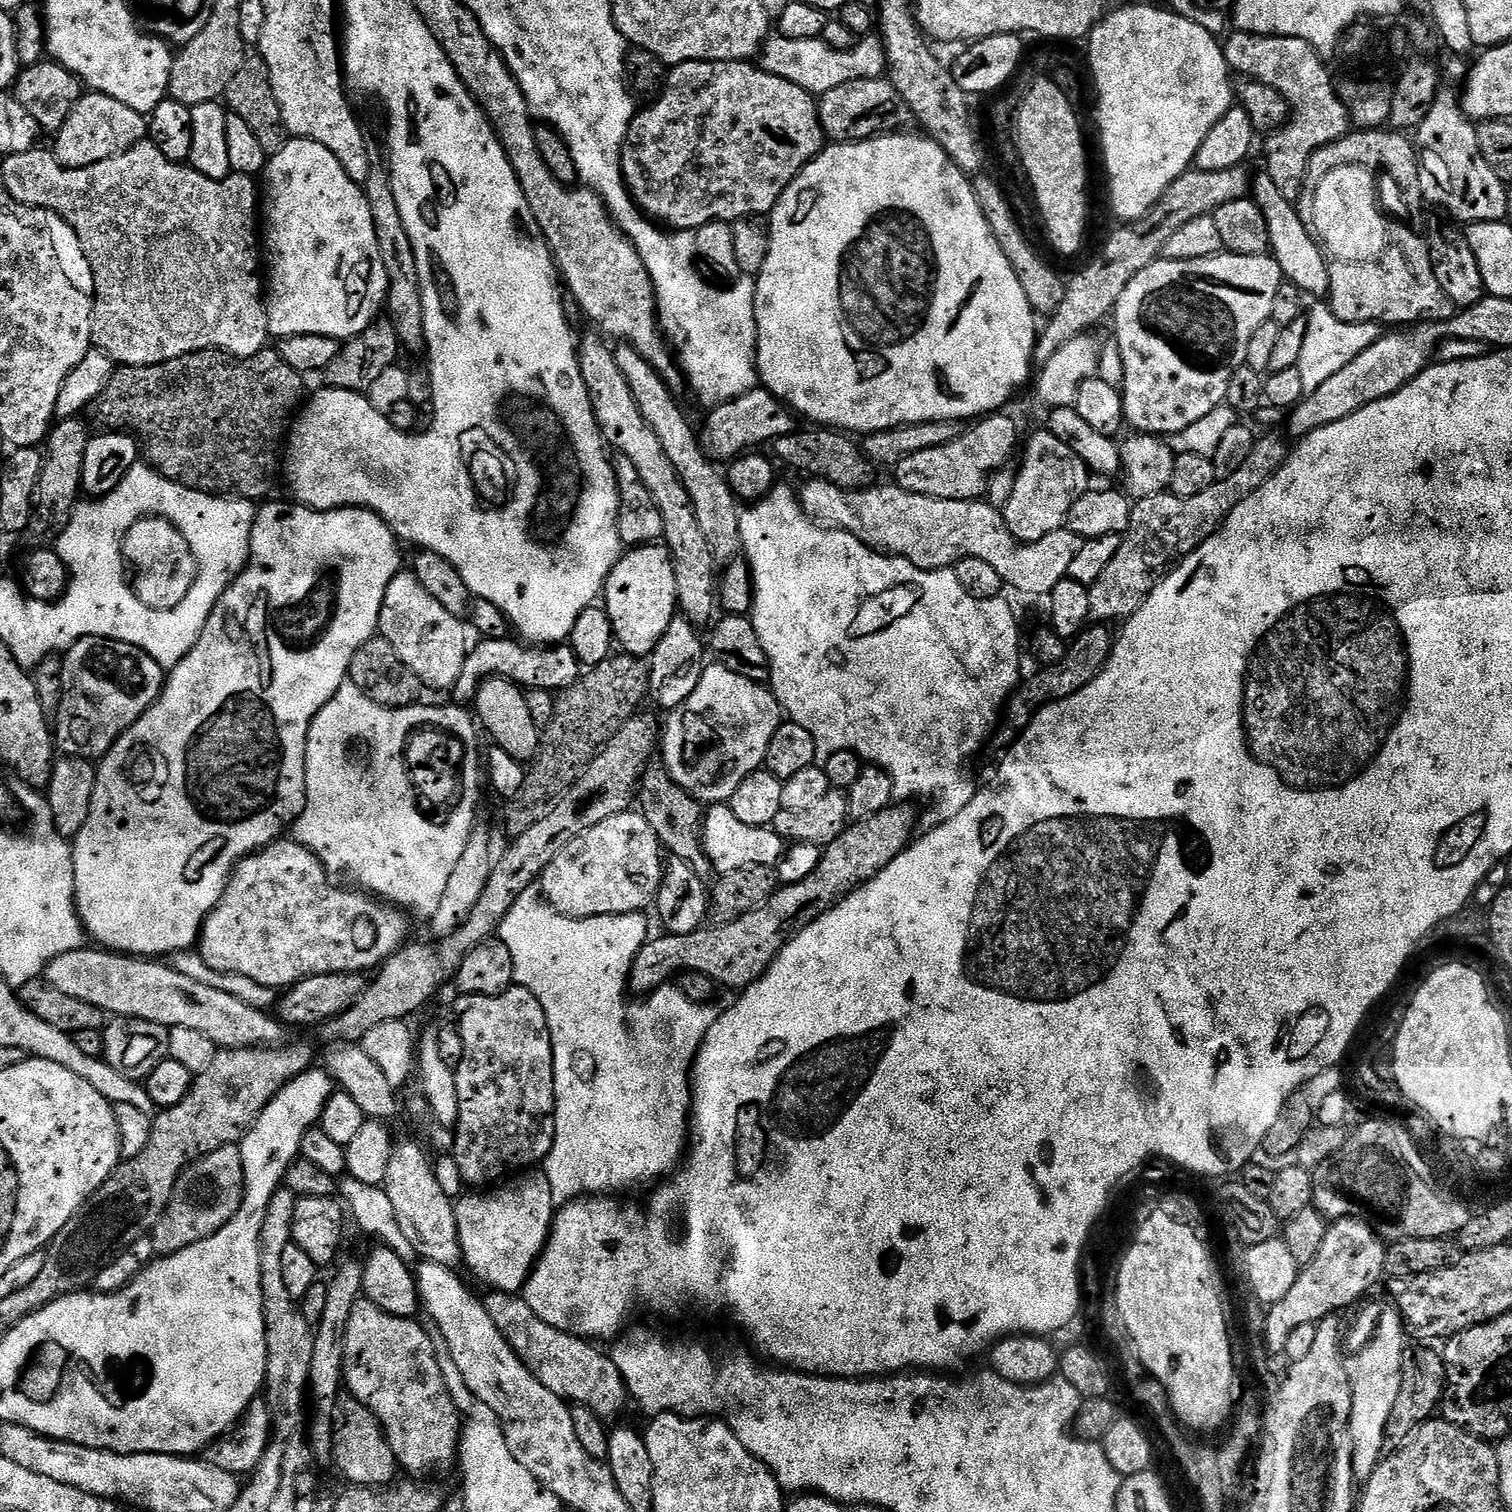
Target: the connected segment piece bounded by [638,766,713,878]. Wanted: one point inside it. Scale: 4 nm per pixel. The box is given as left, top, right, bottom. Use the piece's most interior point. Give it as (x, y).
(677, 818)

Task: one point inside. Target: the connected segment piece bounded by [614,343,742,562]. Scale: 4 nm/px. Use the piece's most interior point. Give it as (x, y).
(716, 507)

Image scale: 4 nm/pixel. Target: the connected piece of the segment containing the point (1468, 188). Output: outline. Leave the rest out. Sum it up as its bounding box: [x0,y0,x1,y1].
[1414,90,1508,226]

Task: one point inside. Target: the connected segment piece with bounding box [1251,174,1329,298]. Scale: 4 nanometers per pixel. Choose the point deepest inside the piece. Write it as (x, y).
(1298, 255)

